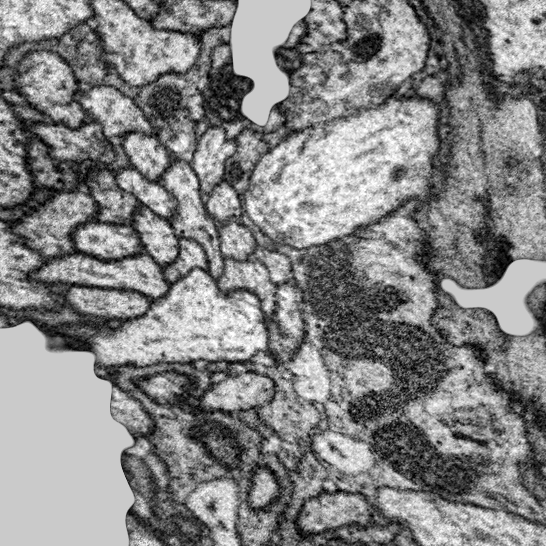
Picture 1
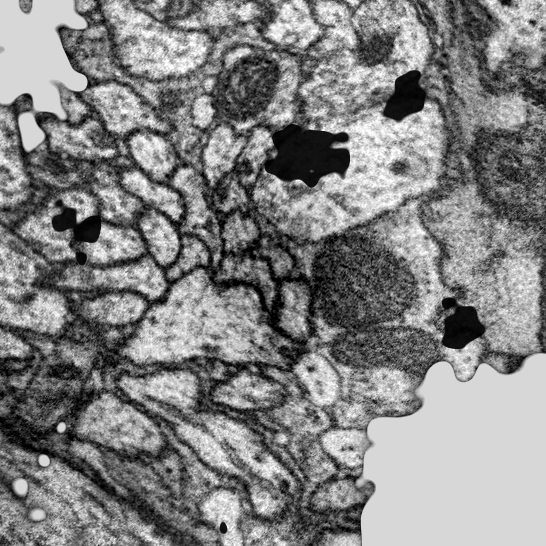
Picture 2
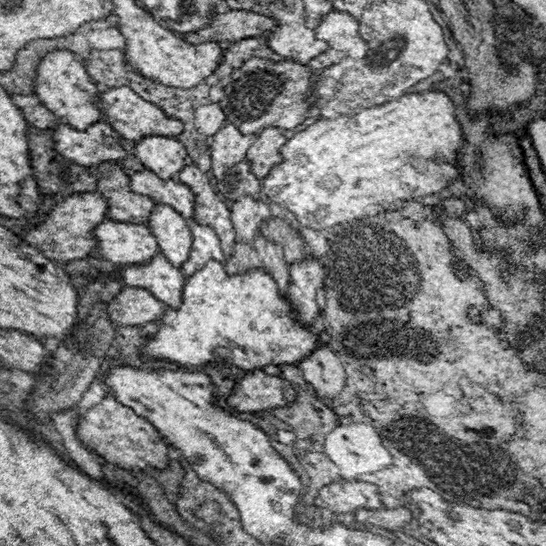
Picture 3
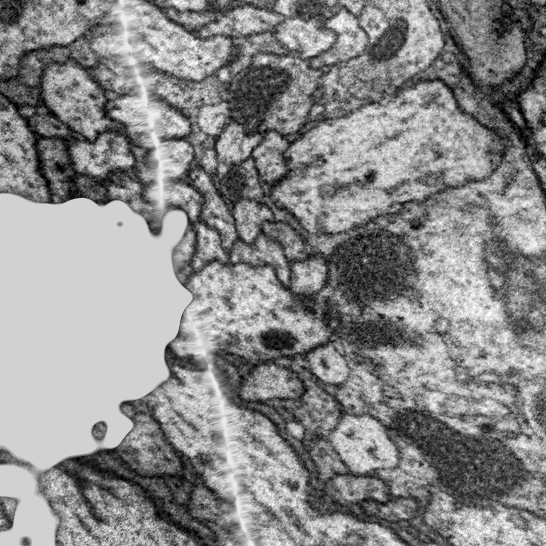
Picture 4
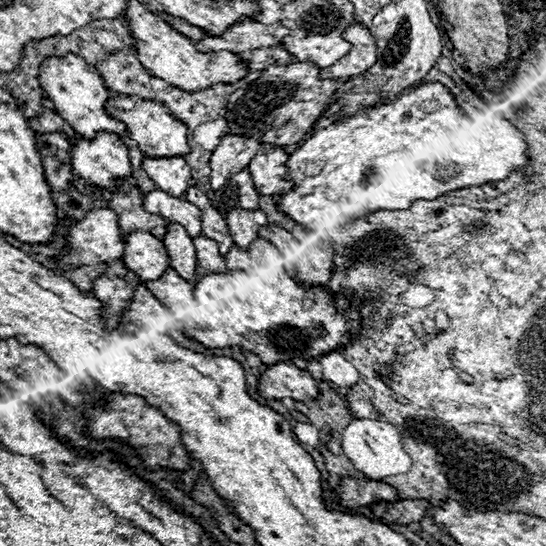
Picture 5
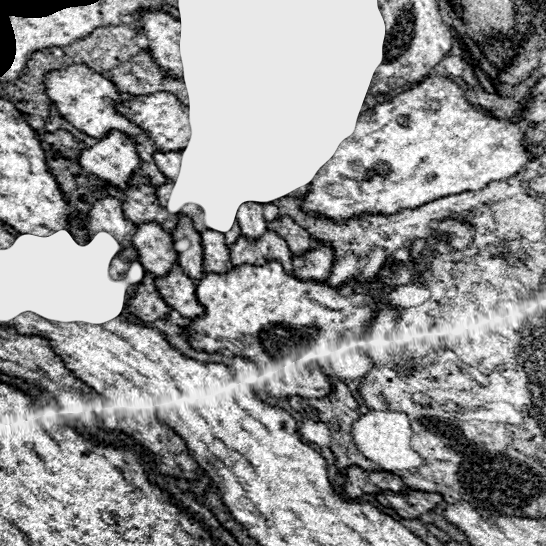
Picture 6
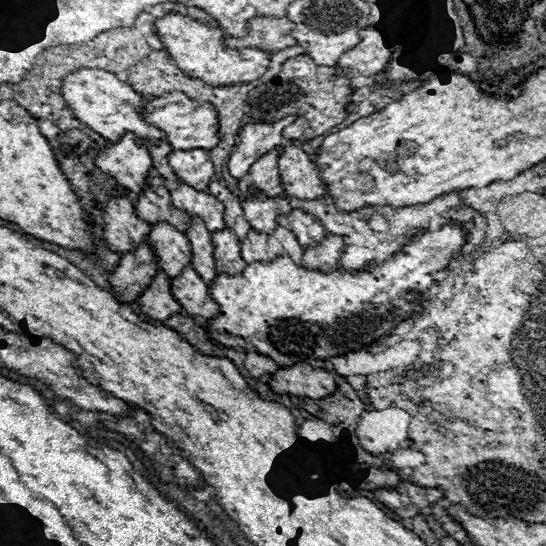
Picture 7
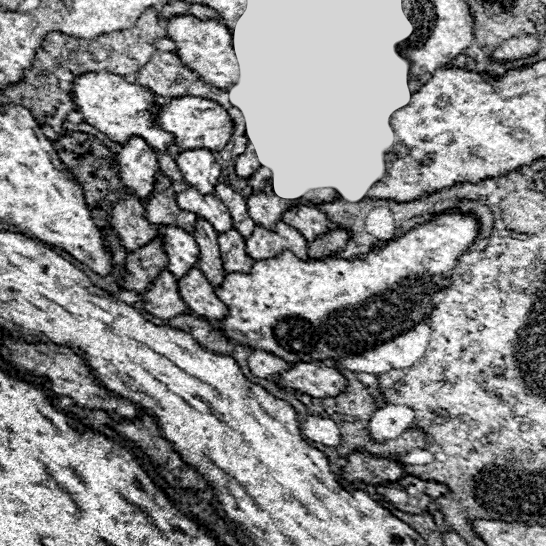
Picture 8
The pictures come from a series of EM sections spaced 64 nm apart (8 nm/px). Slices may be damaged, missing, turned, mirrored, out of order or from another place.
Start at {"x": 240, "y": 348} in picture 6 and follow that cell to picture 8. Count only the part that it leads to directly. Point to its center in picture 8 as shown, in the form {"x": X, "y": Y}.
{"x": 331, "y": 309}

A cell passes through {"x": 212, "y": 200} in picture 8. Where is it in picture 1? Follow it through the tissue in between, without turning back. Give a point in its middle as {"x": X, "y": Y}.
{"x": 153, "y": 196}

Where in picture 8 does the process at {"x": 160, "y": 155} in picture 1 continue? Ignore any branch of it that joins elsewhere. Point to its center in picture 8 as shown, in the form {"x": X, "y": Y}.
{"x": 199, "y": 168}

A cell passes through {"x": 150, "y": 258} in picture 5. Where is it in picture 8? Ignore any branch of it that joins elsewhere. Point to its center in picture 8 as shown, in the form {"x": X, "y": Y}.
{"x": 183, "y": 254}

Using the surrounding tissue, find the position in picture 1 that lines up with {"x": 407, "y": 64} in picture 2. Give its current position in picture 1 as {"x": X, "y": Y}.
{"x": 408, "y": 59}

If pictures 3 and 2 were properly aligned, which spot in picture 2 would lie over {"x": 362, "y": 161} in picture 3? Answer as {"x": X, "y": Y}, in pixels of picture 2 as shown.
{"x": 357, "y": 164}

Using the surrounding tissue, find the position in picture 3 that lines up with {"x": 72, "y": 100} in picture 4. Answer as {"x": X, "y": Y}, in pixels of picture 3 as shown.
{"x": 72, "y": 93}

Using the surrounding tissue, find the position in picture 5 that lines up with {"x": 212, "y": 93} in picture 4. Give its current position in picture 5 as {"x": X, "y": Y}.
{"x": 203, "y": 107}

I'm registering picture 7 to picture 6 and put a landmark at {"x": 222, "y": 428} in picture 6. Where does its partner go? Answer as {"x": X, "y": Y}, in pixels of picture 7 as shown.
{"x": 216, "y": 429}

